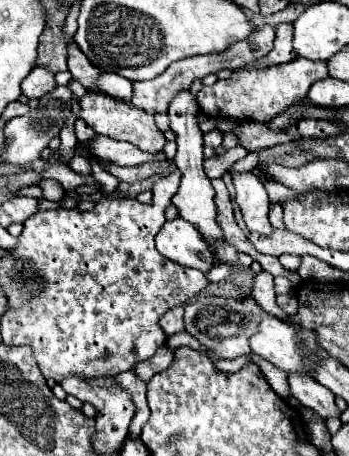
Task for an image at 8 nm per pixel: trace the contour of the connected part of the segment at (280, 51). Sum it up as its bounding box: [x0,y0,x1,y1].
[242,24,298,68]

